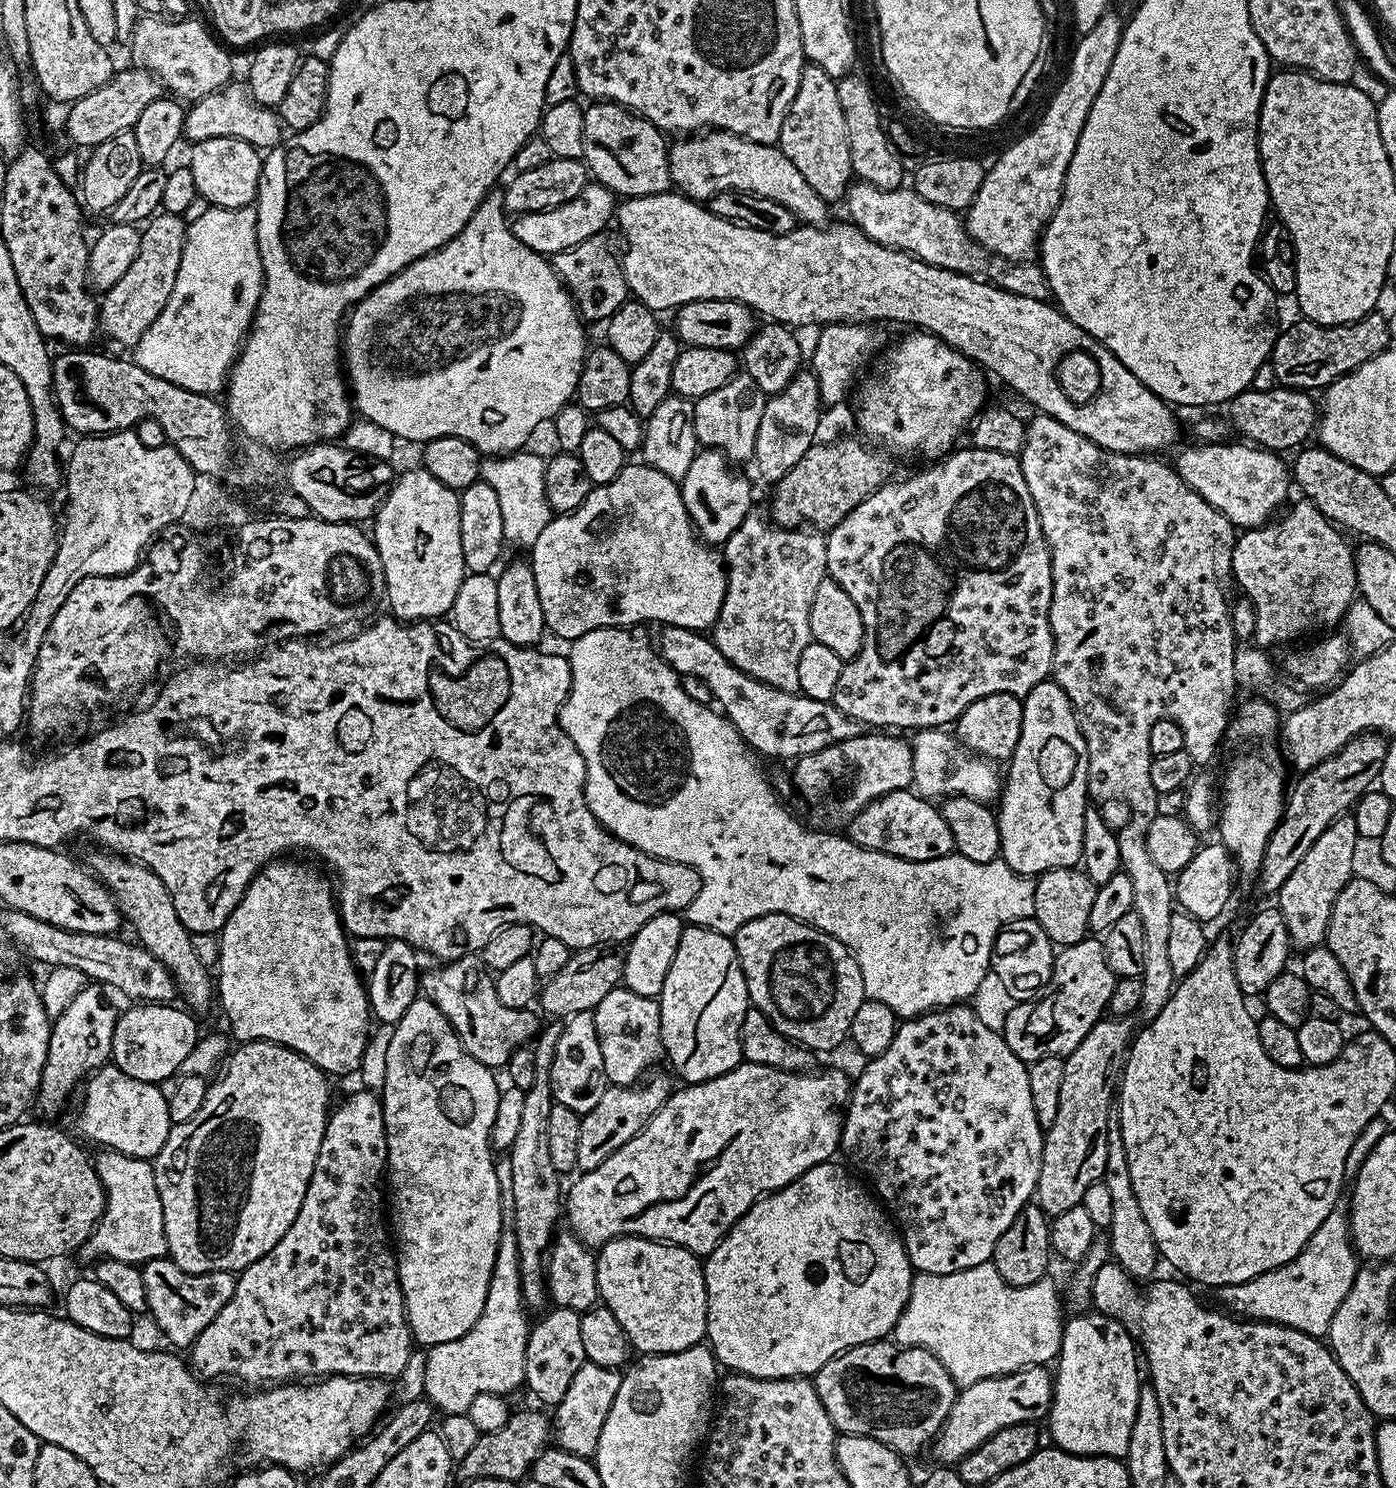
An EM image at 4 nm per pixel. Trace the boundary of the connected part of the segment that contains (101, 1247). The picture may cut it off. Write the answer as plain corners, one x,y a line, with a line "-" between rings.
105,1150
95,1153
96,1173
104,1187
104,1213
90,1234
90,1238
78,1250
78,1256
91,1262
116,1259
137,1266
143,1266
150,1260
159,1260
168,1256
166,1226
162,1218
162,1198
158,1198
158,1186
154,1186
154,1170
147,1159
139,1156
127,1156
121,1152

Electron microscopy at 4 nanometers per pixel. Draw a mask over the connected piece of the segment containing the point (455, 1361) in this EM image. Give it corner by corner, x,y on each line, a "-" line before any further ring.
506,1154
499,1155
495,1164
495,1173
498,1175
499,1186
499,1204
502,1210
502,1230
499,1236
498,1254
495,1255
494,1271
490,1278
490,1290
486,1294
486,1306
482,1306
482,1314
478,1318
478,1322
474,1322
474,1326
470,1326
470,1330
466,1330
466,1334
462,1334
462,1338
454,1338
454,1342
442,1342
441,1344
433,1344
427,1349
426,1358
426,1372
425,1372
425,1386
423,1395
432,1404
433,1409
443,1411
447,1415
462,1415
467,1413
470,1402
474,1402
474,1398
478,1398
478,1394
494,1394
498,1393
503,1396
510,1395
509,1393
522,1388
525,1380
526,1372
526,1346
528,1345
528,1333
530,1331
530,1320
527,1320
528,1314
524,1302
524,1295
521,1294
521,1268
520,1259
518,1258
518,1244
517,1244
517,1231
515,1227
515,1201
514,1189
511,1182
511,1165
510,1160

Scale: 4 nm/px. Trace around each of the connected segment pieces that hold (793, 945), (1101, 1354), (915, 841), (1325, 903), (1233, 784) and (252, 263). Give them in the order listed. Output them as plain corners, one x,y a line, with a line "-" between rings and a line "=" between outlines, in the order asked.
771,912
765,916
746,922
734,933
736,953
746,978
746,990
751,1007
762,1010
766,1018
787,1040
801,1044
813,1053
832,1052
840,1043
849,1039
850,1022
854,1022
854,1013
865,1000
862,970
852,953
838,938
829,932
818,930
814,926
795,920
781,912
=
1095,1310
1089,1313
1089,1316
1076,1316
1073,1320
1071,1317
1064,1325
1060,1354
1054,1364
1052,1405
1046,1417
1046,1425
1048,1424
1048,1432
1052,1435
1051,1443
1064,1452
1075,1456
1123,1458
1126,1446
1130,1446
1130,1429
1134,1427
1134,1414
1138,1414
1138,1394
1142,1383
1138,1344
1120,1321
1101,1316
=
900,788
867,804
848,821
846,835
863,848
914,862
930,862
956,852
954,834
950,834
950,826
946,826
946,818
942,818
939,807
908,788
=
1350,814
1339,816
1322,835
1318,842
1306,850
1302,862
1294,869
1294,874
1282,882
1278,893
1278,907
1286,922
1288,943
1293,949
1307,950
1321,947
1327,941
1330,918
1334,910
1334,902
1338,902
1338,894
1353,879
1352,867
1356,864
1356,844
1358,837
1354,818
=
1270,745
1252,748
1236,756
1228,764
1218,788
1224,793
1218,796
1219,843
1224,845
1232,858
1235,871
1244,876
1255,877
1262,866
1266,842
1280,821
1286,803
1284,768
=
255,207
209,208
202,218
188,225
186,242
182,250
182,262
178,266
178,278
174,278
174,290
170,302
162,306
162,314
154,318
150,330
136,343
134,359
142,370
174,382
191,392
216,394
225,387
240,349
256,316
256,307
264,289
264,267
256,237

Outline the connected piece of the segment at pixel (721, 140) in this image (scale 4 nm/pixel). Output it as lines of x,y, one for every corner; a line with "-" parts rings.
704,130
689,136
692,136
689,140
673,143
668,149
672,183
683,195
697,202
708,202
711,196
720,196
723,192
760,196
790,210
801,225
824,226
829,223
829,201
823,200
814,186
802,178
798,166
794,166
776,144
759,144
719,130

